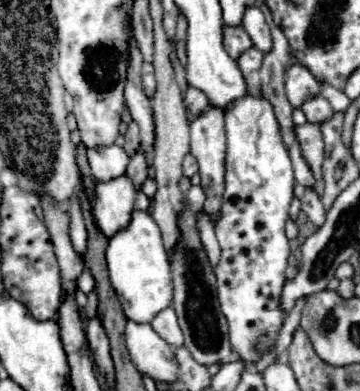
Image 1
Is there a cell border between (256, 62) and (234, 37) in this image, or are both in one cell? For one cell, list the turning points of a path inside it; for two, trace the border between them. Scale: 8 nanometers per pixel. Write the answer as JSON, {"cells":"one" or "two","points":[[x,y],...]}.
{"cells":"two","points":[[237,61],[237,59],[240,58],[240,56],[246,50],[250,50],[250,48],[253,47]]}

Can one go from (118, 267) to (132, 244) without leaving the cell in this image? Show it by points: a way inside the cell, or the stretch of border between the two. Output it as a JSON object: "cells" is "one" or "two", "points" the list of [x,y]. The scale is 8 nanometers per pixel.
{"cells":"one","points":[[127,256]]}

